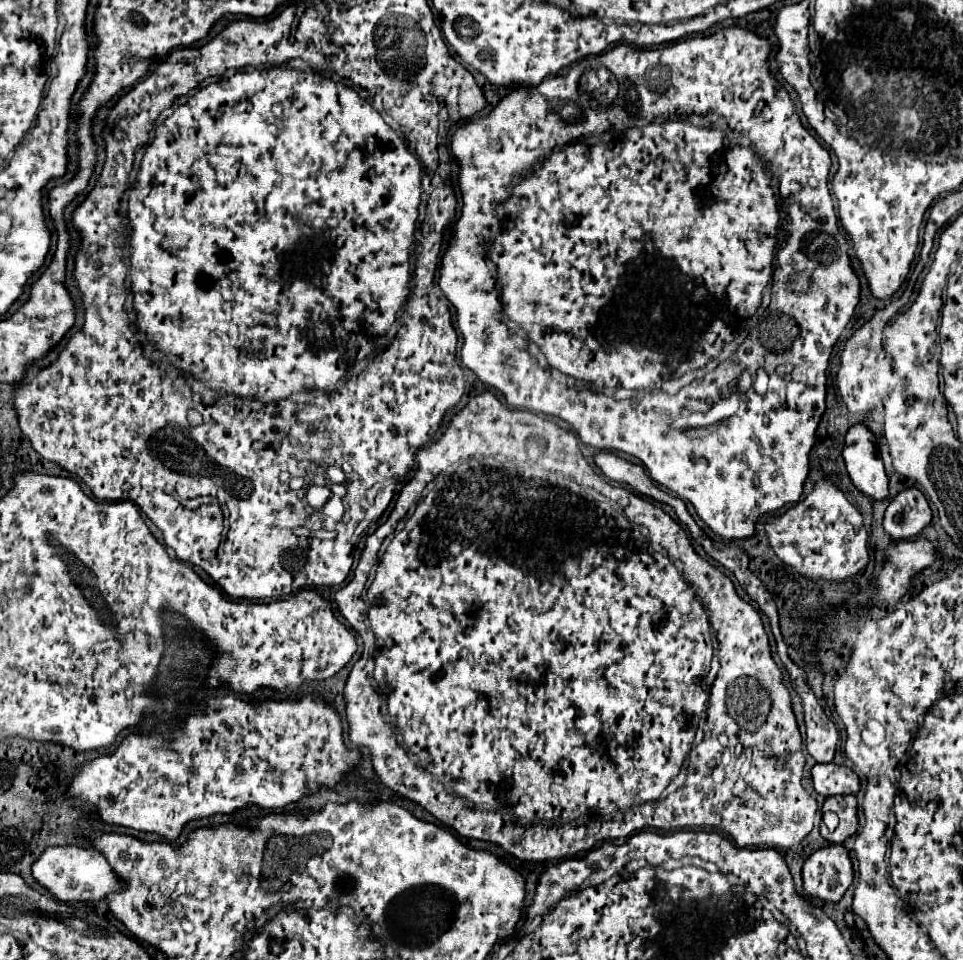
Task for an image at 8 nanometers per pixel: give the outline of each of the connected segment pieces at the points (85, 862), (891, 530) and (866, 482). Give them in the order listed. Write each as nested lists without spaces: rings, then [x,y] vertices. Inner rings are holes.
[[[77,845],[65,847],[47,847],[45,853],[33,863],[33,877],[41,887],[45,887],[51,895],[61,901],[97,901],[105,899],[107,893],[117,891],[121,887],[115,873],[111,873],[105,857],[95,849],[83,849]]]
[[[919,489],[901,491],[887,507],[883,529],[887,535],[897,539],[911,539],[921,535],[921,531],[931,523],[931,507]]]
[[[861,423],[853,425],[847,431],[843,459],[847,465],[847,473],[851,483],[867,497],[875,501],[883,501],[889,497],[889,485],[885,467],[879,455],[879,447],[875,435]]]

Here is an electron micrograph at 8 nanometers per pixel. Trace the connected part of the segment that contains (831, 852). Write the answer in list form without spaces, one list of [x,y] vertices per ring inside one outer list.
[[[843,845],[815,851],[803,865],[803,889],[823,901],[839,901],[853,883],[853,865]]]

